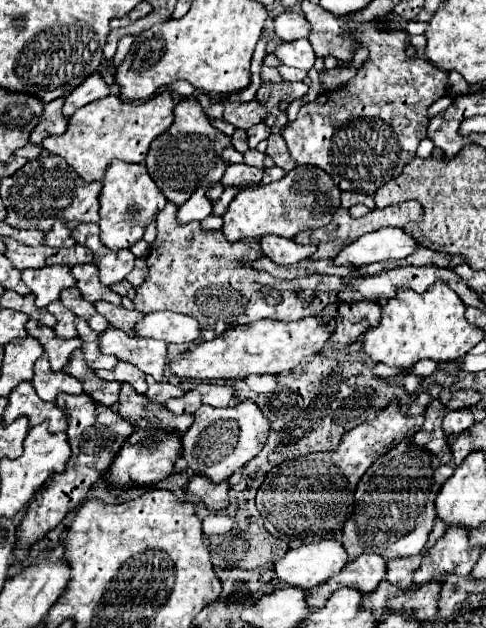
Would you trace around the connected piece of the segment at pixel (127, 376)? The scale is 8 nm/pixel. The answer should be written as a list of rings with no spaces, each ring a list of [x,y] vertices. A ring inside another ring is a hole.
[[[118,361],[116,363],[116,367],[114,369],[110,369],[110,371],[104,371],[104,369],[100,369],[100,371],[96,371],[96,375],[100,377],[100,379],[104,379],[104,381],[118,381],[118,383],[130,383],[134,389],[136,389],[136,393],[146,393],[146,389],[148,389],[148,385],[146,385],[146,375],[142,373],[142,371],[138,371],[134,365],[128,365],[128,363],[124,363],[124,361]]]

